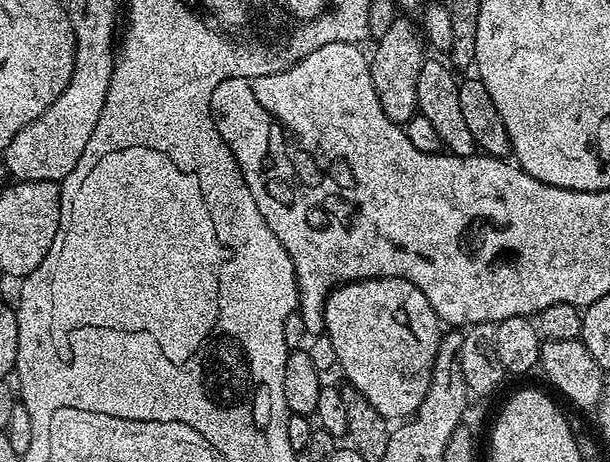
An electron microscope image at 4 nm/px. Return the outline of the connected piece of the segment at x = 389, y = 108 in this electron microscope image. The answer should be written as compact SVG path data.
M413 18L395 19L392 29L388 29L388 33L384 33L384 37L380 37L373 44L375 46L374 55L372 51L370 59L372 81L376 85L380 103L384 105L384 113L388 113L388 117L393 123L403 125L418 111L416 81L424 62L424 54L422 55L424 39L420 34L419 24L415 20L413 23L410 19Z

